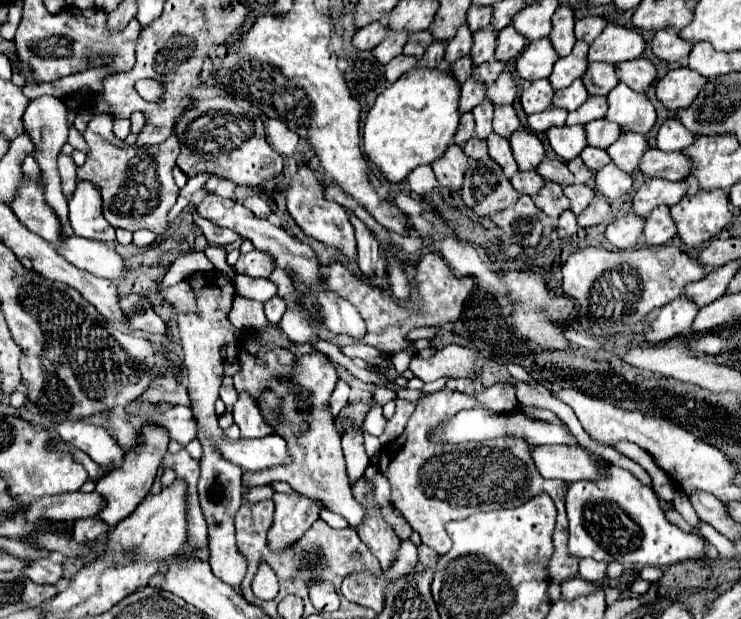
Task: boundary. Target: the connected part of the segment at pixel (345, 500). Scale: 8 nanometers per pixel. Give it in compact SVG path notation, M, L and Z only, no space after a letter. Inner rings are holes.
M282 329L278 331L256 331L248 333L244 339L244 345L240 345L238 359L242 363L240 371L234 375L234 387L236 391L248 391L254 397L260 395L262 389L272 389L276 391L282 399L284 405L278 413L264 415L264 420L274 427L275 433L286 439L289 454L292 457L290 463L284 463L282 467L270 467L266 471L256 471L256 473L244 473L242 483L244 487L254 487L254 485L266 485L270 481L286 481L294 491L300 491L312 499L322 501L330 511L340 513L352 527L358 527L367 514L365 509L354 497L352 497L351 487L346 483L346 465L344 465L344 455L340 447L340 433L334 427L334 421L330 413L326 411L330 393L334 391L334 385L338 381L338 375L334 367L330 365L328 357L322 353L310 353L310 355L296 355L296 369L282 367L278 365L274 353L260 351L258 347L252 345L252 341L262 339L264 343L272 343L278 347L284 347L286 335ZM306 421L310 425L308 433L300 433L298 425Z

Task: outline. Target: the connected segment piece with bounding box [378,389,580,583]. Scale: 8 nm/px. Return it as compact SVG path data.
M438 391L426 395L416 403L416 411L410 417L408 429L394 441L394 449L384 447L379 453L378 469L392 487L392 505L402 513L408 525L422 537L422 543L434 549L438 555L450 551L452 541L444 531L444 525L452 519L466 519L470 513L484 509L502 509L518 507L530 497L546 491L558 509L558 521L554 531L554 555L548 565L548 577L552 583L562 583L564 579L578 575L578 557L566 555L568 541L568 519L564 511L566 485L564 481L544 479L534 459L530 459L530 445L524 439L514 439L504 435L498 439L482 443L430 443L430 431L440 427L450 415L456 415L464 409L482 409L474 397L456 393L456 391Z

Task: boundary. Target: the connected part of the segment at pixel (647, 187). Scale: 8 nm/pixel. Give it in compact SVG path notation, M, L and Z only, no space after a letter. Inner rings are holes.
M646 179L646 183L636 191L632 199L632 209L646 217L654 207L666 203L676 205L688 191L686 181L666 181L666 179Z

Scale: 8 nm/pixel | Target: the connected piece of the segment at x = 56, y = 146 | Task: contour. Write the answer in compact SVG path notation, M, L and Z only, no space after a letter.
M40 95L40 97L32 99L30 105L26 107L26 113L24 113L24 127L26 127L26 133L32 137L34 145L38 147L38 151L34 153L34 157L38 159L40 169L42 169L46 203L48 203L48 205L56 211L56 215L60 217L64 237L68 237L68 235L72 233L72 227L70 227L70 223L68 223L68 203L66 203L66 199L64 199L64 195L62 195L60 179L58 179L58 169L56 169L56 157L58 157L62 145L64 145L66 139L68 139L68 123L66 123L66 105L64 105L64 101L58 99L58 97L50 97L50 95Z

